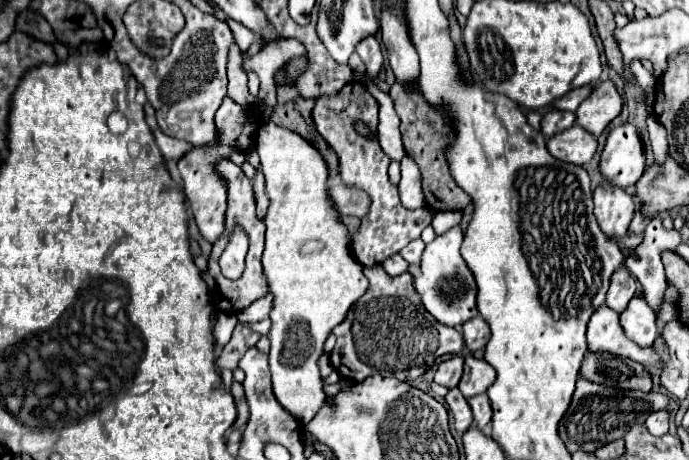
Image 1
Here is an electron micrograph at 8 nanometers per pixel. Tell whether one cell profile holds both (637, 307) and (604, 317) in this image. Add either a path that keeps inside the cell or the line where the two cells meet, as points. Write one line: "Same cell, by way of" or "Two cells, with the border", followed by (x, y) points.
Two cells, with the border (619, 314), (620, 325), (628, 339), (642, 347), (653, 347)

